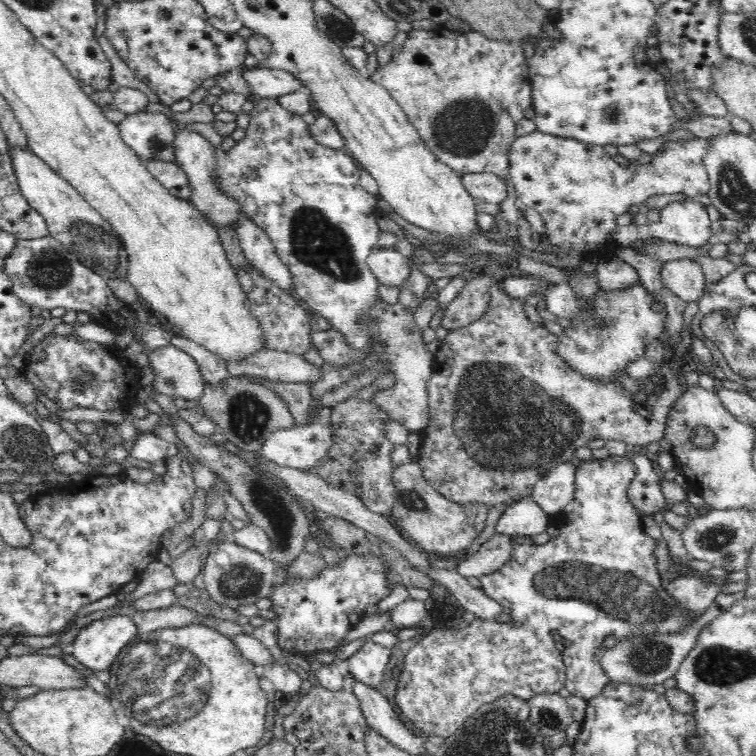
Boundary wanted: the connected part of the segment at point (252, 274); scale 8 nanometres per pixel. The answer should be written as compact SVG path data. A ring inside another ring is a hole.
M254 267L250 271L238 271L237 275L247 294L252 315L260 321L264 329L267 348L280 352L306 354L311 346L312 330L307 312L302 309L299 301L295 300L290 293L285 293L274 281L266 279Z

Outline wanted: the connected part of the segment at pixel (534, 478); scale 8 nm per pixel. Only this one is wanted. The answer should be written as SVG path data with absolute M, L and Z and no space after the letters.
M496 281L490 287L491 301L490 308L486 314L480 317L478 322L470 324L458 330L452 330L446 336L446 339L437 348L432 359L432 372L428 381L429 394L429 421L426 426L427 433L421 437L421 461L420 465L423 470L423 478L430 483L434 488L438 489L448 500L454 501L458 505L465 504L482 504L488 508L495 506L509 506L513 502L518 502L520 499L530 496L534 485L542 478L546 477L558 464L564 464L572 459L577 448L588 446L589 442L597 438L605 440L620 440L630 446L648 446L654 441L659 441L665 436L666 416L669 416L671 408L680 400L681 395L691 392L691 387L686 383L678 386L674 379L670 378L670 390L662 391L662 414L654 414L652 422L642 417L634 408L632 394L618 380L609 380L609 378L590 378L580 374L574 370L559 354L558 342L551 331L545 327L533 324L528 320L526 311L524 311L523 302L520 298L510 296L501 285Z

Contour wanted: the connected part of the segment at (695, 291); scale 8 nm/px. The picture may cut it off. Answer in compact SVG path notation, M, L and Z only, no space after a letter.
M672 260L663 264L662 284L686 302L698 300L707 285L704 270L697 260Z

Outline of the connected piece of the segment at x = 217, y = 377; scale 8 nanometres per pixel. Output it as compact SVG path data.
M178 335L171 339L171 344L187 352L194 358L200 367L200 372L202 373L205 383L210 385L210 387L219 387L230 377L227 364L218 359L218 356L214 355L214 353L210 352L206 347L202 347L198 345L198 343L179 337Z

